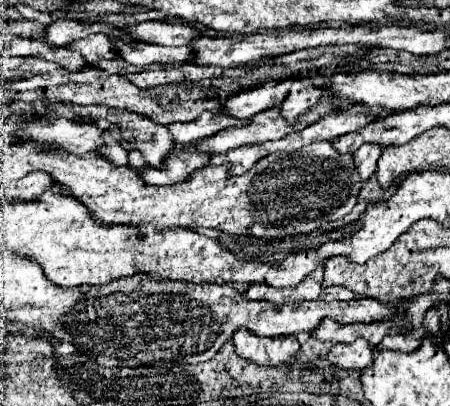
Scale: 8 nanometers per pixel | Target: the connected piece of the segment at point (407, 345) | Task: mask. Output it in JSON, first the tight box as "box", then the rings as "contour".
{"box":[374,328,426,352],"contour":[[[418,328],[418,330],[412,330],[410,334],[394,334],[394,336],[386,336],[382,344],[376,346],[374,352],[380,352],[380,350],[402,350],[402,352],[416,352],[420,348],[420,342],[424,340],[426,336],[426,328]]]}

